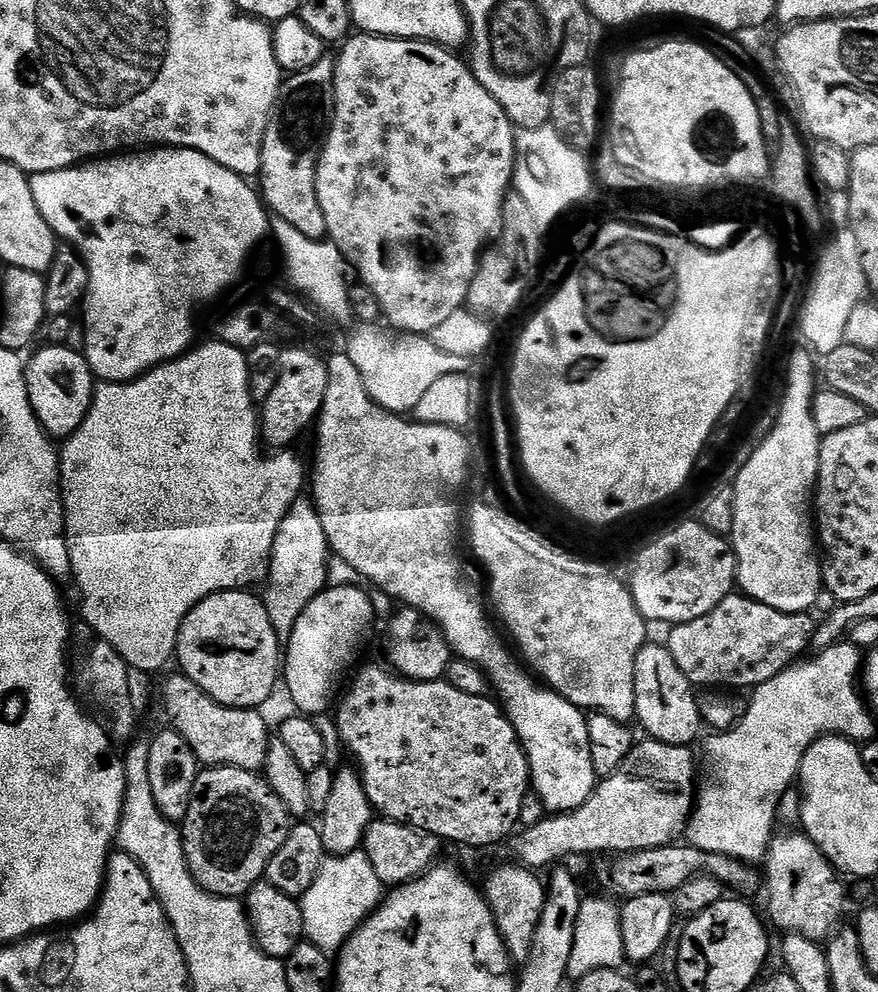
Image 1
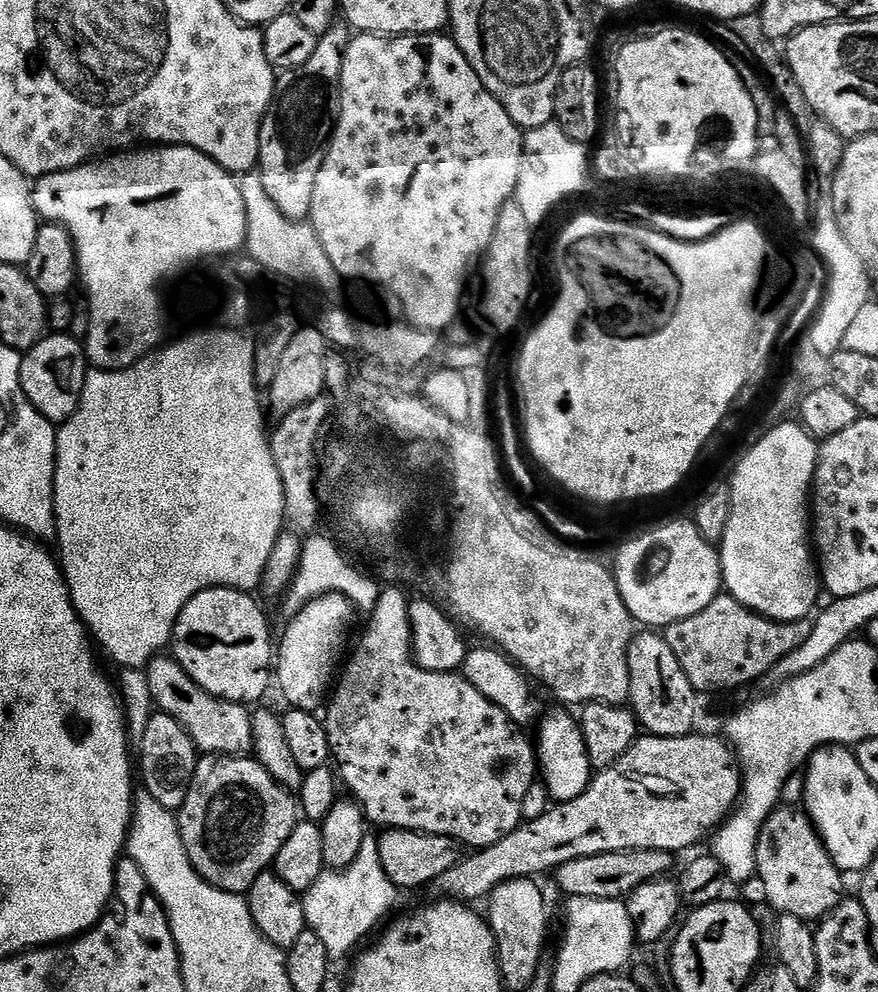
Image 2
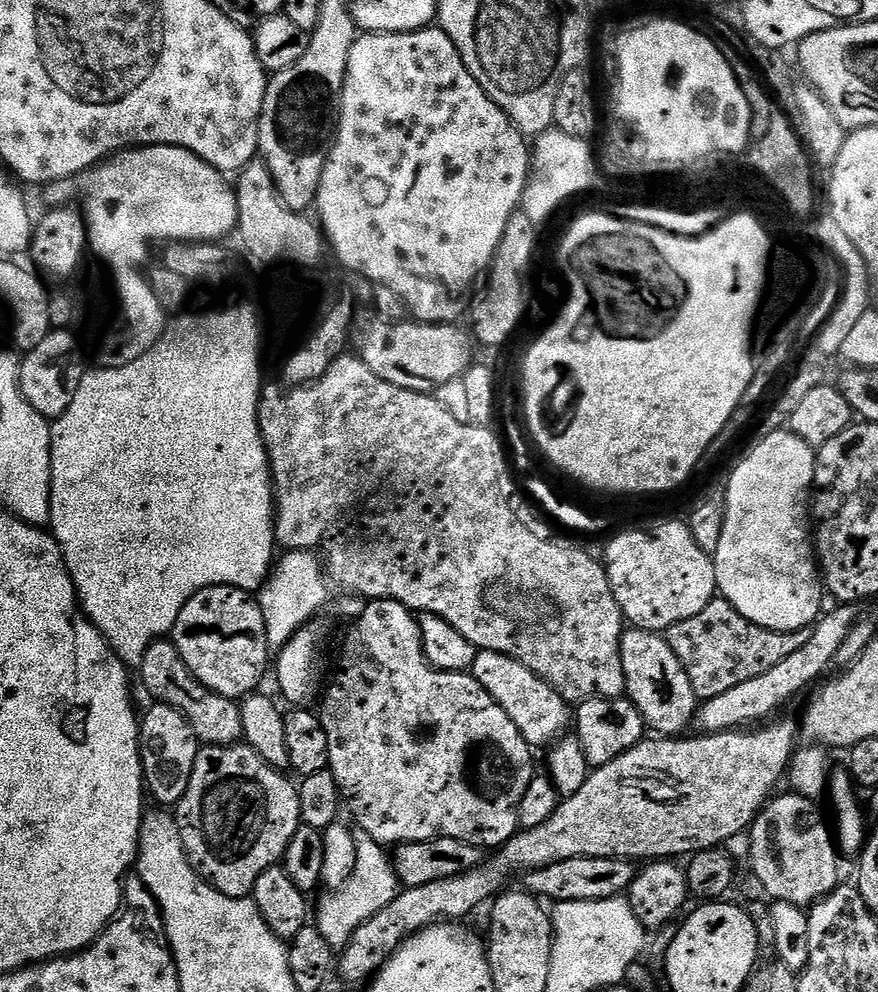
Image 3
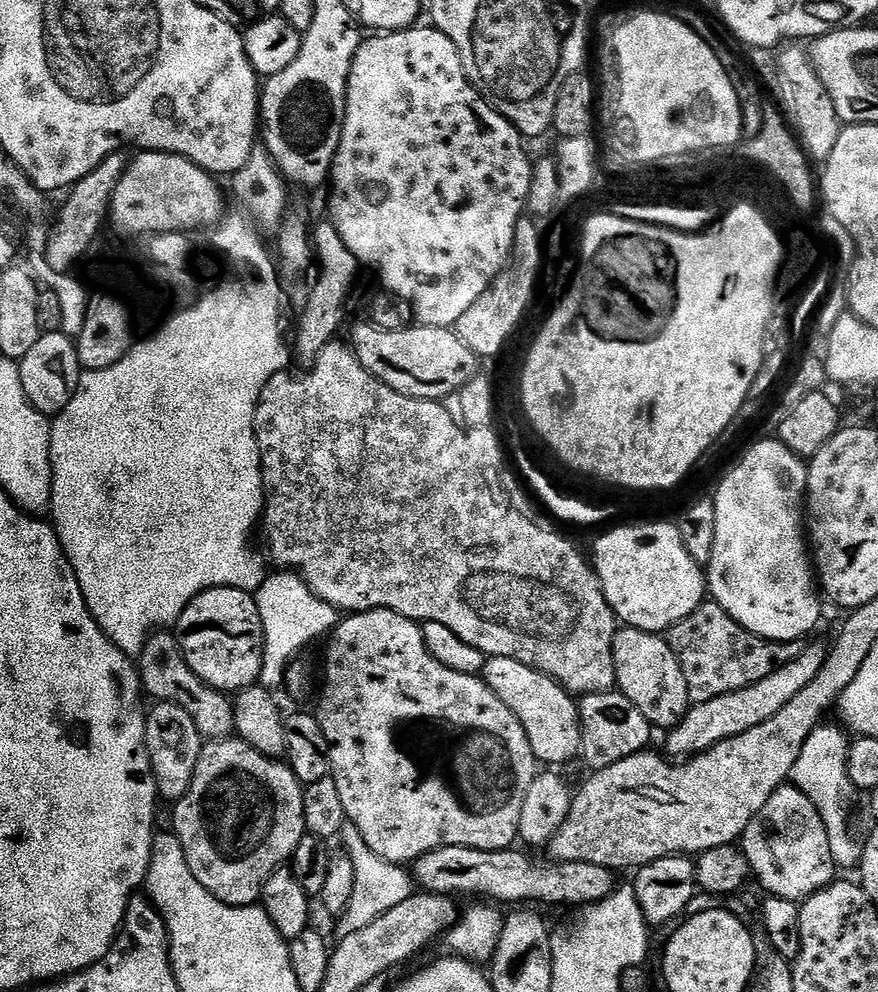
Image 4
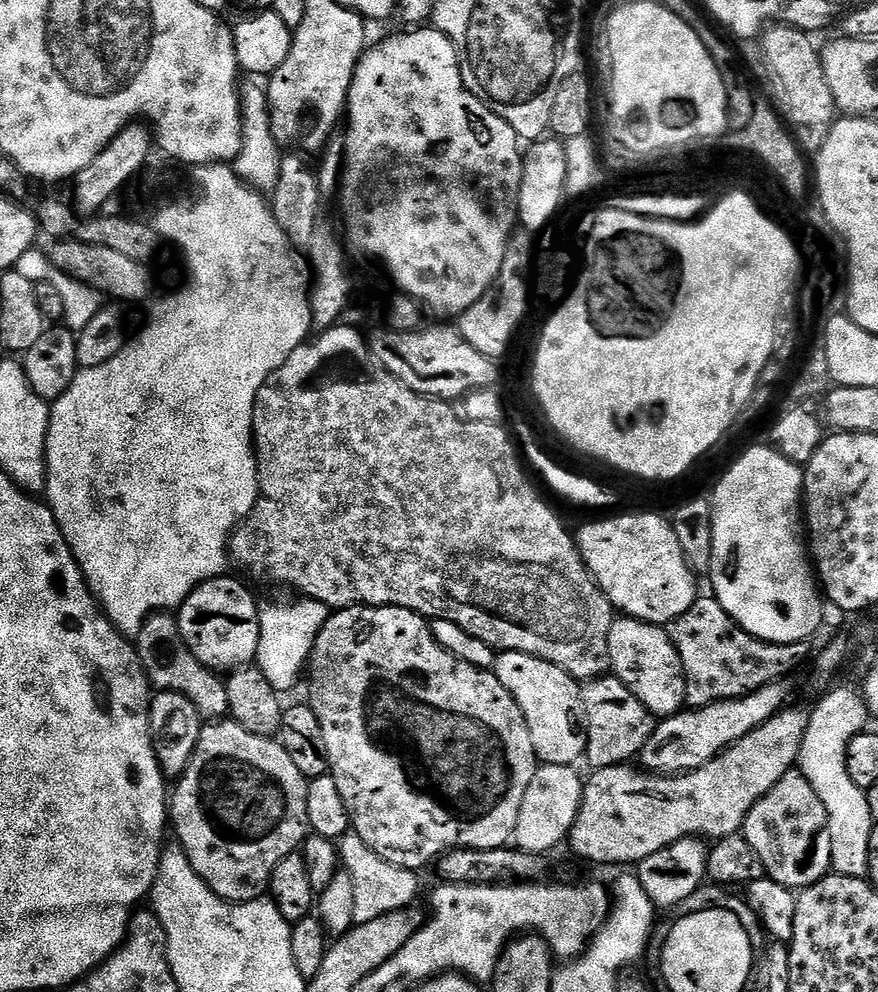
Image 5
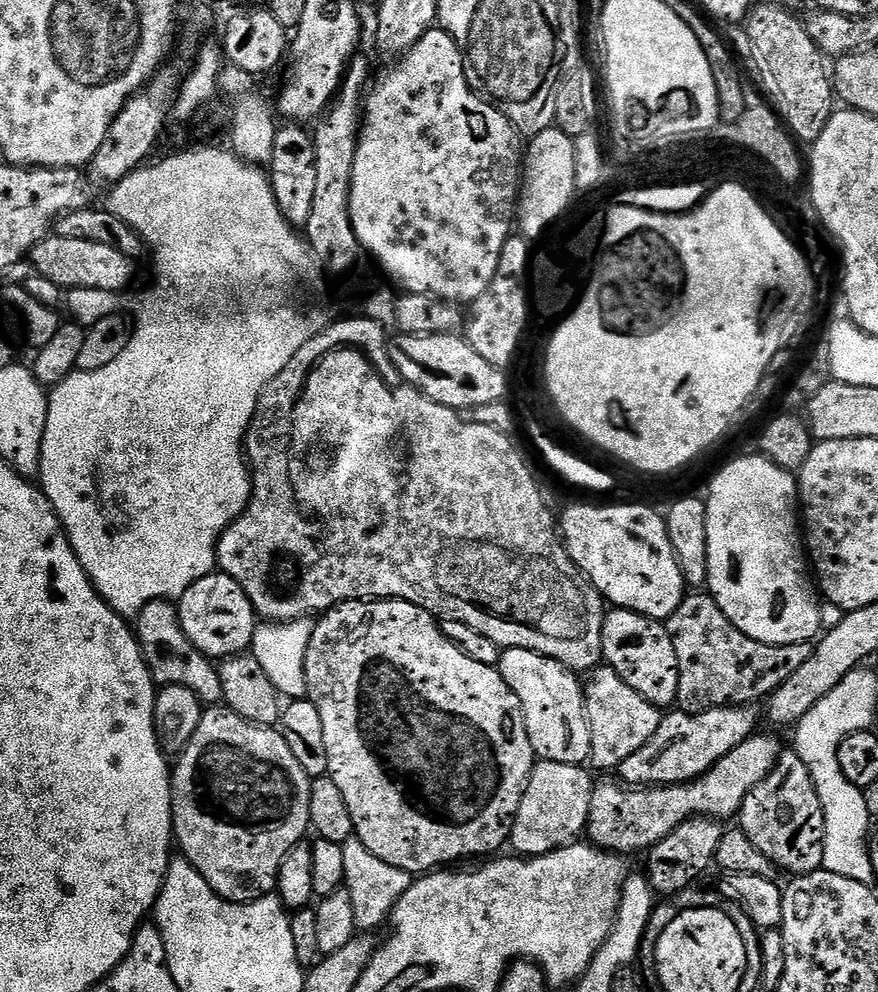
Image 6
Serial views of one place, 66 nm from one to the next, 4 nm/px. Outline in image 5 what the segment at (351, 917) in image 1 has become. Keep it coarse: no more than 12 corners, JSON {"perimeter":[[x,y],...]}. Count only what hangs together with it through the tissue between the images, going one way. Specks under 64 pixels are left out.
{"perimeter":[[354,831],[338,840],[356,924],[408,908],[411,868],[378,858]]}

